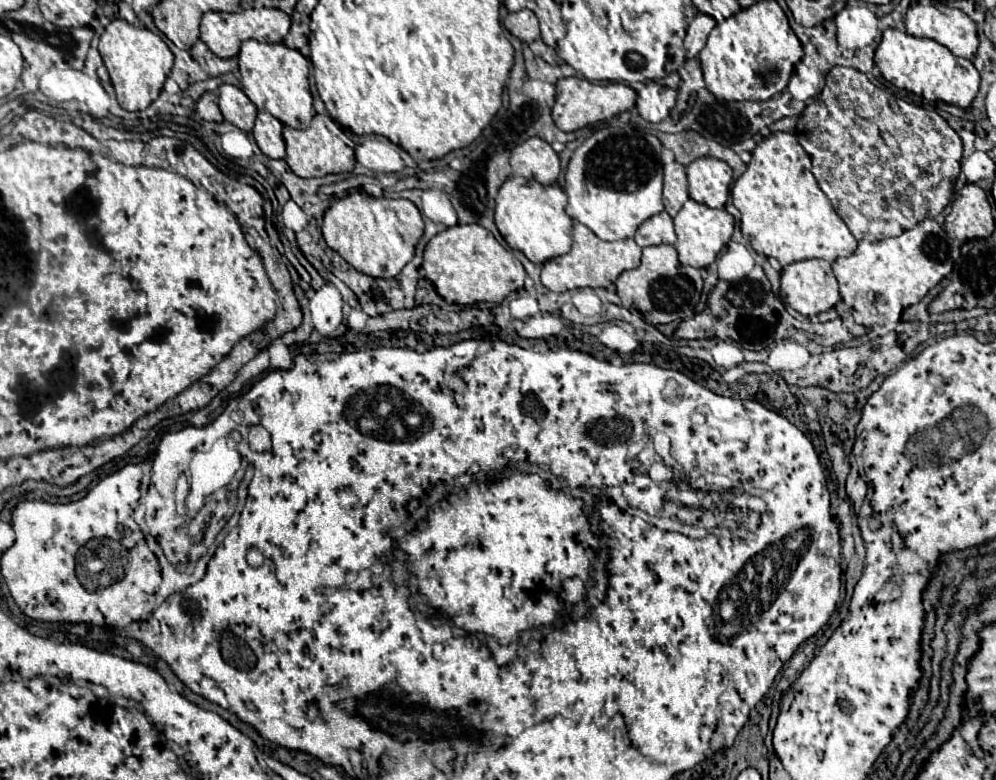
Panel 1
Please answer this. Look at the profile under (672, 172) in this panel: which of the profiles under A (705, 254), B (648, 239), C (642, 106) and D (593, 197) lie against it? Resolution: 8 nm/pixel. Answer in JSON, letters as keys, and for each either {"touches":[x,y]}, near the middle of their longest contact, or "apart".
{"A":{"touches":[681,207]},"B":{"touches":[668,214]},"C":"apart","D":{"touches":[662,186]}}

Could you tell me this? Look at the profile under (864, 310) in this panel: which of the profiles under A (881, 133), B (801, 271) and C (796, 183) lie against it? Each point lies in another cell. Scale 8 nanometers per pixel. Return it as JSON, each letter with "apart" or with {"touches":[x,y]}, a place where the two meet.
{"A":{"touches":[897,235]},"B":{"touches":[836,277]},"C":{"touches":[847,255]}}

